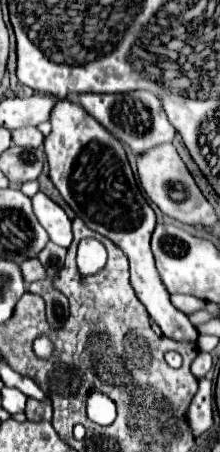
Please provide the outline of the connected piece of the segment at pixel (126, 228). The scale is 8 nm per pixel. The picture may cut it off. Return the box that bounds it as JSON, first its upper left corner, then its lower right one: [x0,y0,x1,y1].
[44,99,198,343]

